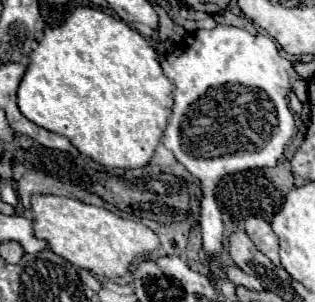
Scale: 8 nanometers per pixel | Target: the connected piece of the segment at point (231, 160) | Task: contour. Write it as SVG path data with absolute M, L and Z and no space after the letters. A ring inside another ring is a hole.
M214 26L212 30L196 30L188 34L182 44L170 52L162 62L164 74L174 82L174 108L164 132L162 144L176 156L176 160L200 180L200 226L202 226L202 250L206 256L216 258L222 246L222 214L214 200L214 190L228 172L242 172L244 168L276 166L288 140L296 134L294 114L290 110L290 74L286 60L278 54L274 40L266 34L252 34L236 26Z

